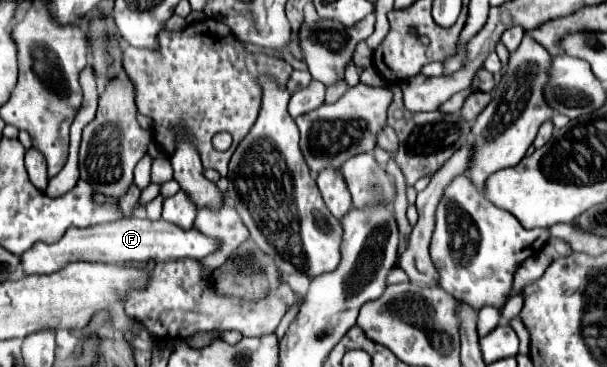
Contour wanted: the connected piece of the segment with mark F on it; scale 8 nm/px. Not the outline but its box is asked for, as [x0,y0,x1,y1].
[23,218,219,274]

